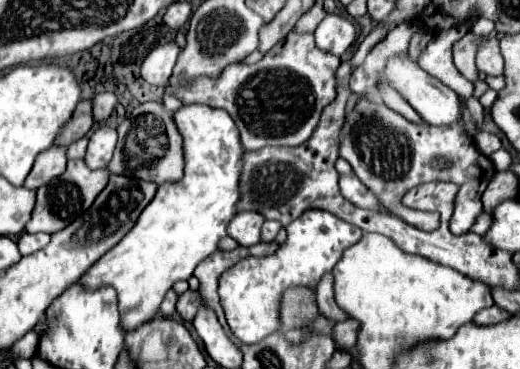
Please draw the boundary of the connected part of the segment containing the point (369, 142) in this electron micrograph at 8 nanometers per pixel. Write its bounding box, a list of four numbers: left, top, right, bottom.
[340,99,494,235]

